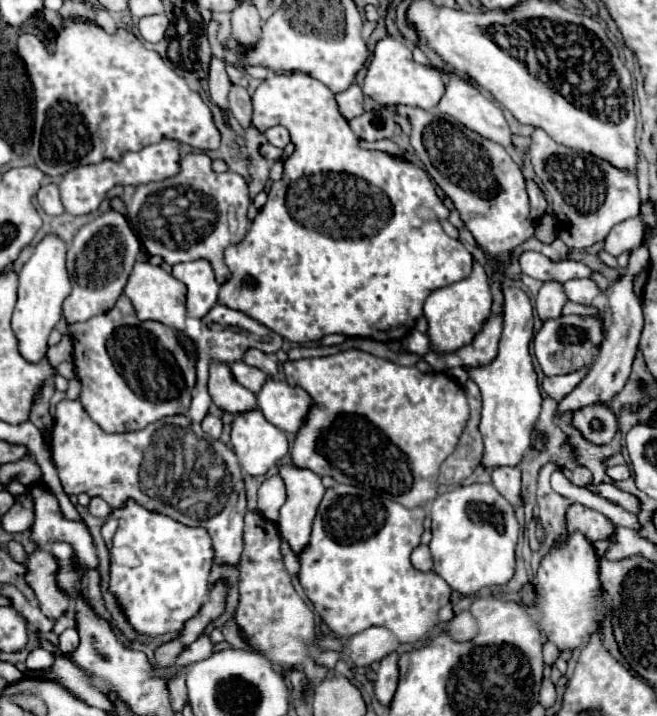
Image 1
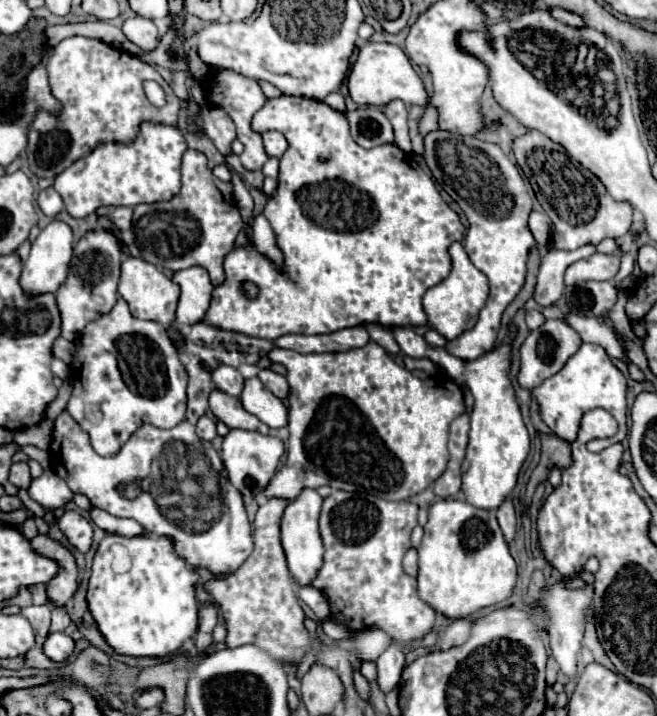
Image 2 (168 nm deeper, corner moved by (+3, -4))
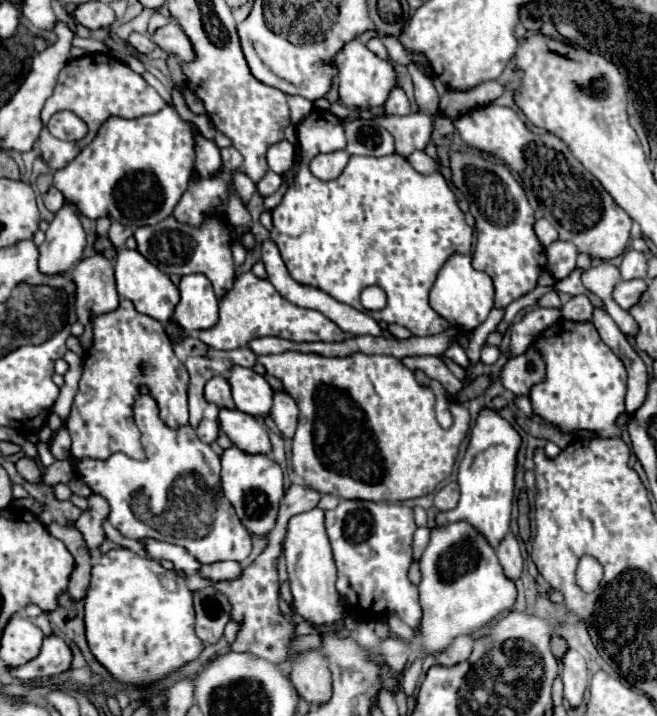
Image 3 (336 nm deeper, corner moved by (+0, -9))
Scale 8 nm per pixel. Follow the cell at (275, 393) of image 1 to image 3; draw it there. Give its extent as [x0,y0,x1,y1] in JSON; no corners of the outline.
[228,366,272,418]

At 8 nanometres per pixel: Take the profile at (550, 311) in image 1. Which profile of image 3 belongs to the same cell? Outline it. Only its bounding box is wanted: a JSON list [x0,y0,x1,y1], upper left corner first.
[546,240,578,280]

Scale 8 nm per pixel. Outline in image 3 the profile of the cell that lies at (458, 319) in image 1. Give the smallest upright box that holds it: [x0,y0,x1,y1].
[430,254,494,330]

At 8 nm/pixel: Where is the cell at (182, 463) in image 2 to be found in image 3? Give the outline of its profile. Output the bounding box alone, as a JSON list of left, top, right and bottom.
[72,390,252,564]

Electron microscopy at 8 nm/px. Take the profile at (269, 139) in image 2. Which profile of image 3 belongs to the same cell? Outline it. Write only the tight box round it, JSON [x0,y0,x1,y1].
[268,140,294,174]

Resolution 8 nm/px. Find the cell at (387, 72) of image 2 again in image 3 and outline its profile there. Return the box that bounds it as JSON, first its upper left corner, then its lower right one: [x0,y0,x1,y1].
[334,40,398,108]

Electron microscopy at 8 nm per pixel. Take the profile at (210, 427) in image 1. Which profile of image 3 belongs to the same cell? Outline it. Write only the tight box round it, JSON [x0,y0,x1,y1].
[196,420,218,444]

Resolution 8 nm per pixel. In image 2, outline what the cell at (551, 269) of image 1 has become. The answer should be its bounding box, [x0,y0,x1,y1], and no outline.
[565,253,619,285]

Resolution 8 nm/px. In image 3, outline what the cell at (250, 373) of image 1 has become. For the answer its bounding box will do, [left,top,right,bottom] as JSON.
[204,376,232,410]

